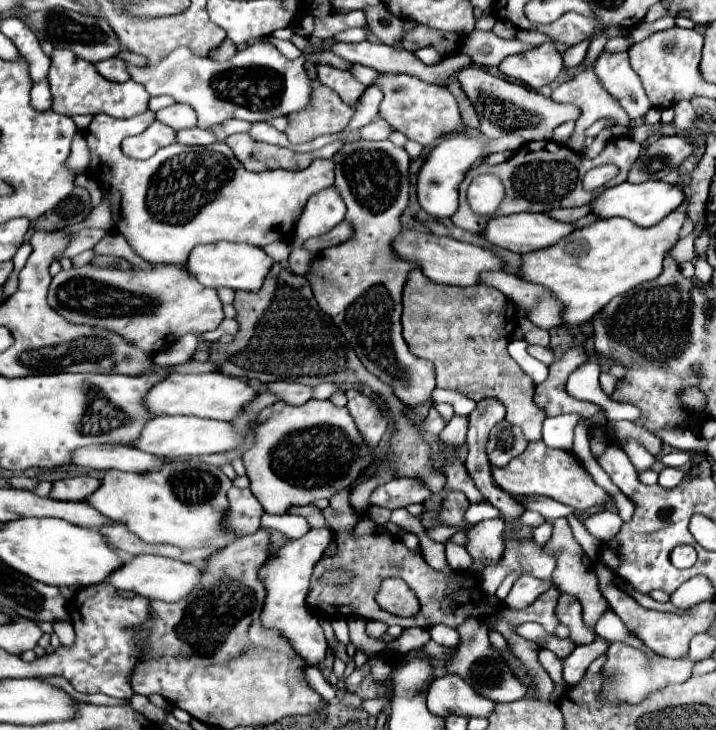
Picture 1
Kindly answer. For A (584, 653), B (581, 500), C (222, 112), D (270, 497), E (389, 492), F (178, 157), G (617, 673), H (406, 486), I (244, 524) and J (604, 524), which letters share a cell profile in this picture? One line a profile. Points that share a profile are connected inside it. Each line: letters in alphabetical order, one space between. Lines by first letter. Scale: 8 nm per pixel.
A
B
C
D
E H
F
G
I
J

